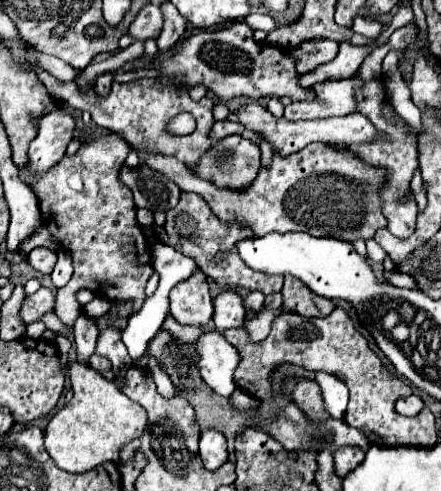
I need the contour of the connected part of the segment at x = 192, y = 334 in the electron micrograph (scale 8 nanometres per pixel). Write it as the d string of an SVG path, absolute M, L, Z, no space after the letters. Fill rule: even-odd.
M168 316L164 320L164 326L162 328L166 328L174 336L174 340L178 340L178 342L196 342L202 336L202 328L180 326L172 316Z

